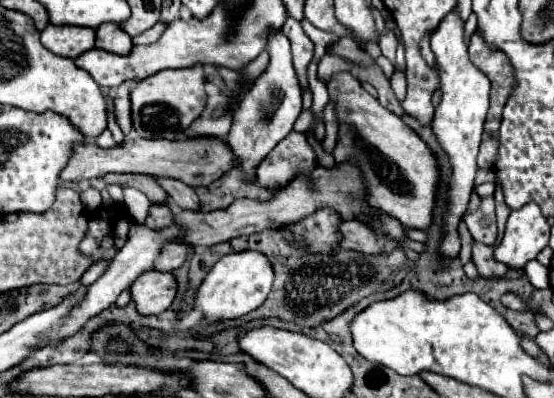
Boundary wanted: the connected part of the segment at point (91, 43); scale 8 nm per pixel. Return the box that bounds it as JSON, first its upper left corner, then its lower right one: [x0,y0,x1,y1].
[41,24,95,58]

